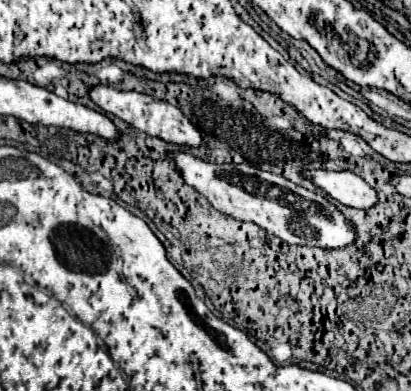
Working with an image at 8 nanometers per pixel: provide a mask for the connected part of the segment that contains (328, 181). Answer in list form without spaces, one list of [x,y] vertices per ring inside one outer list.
[[[312,170],[312,174],[306,174],[306,176],[314,180],[314,184],[320,186],[330,198],[342,202],[344,206],[368,210],[378,204],[376,190],[354,172]]]

